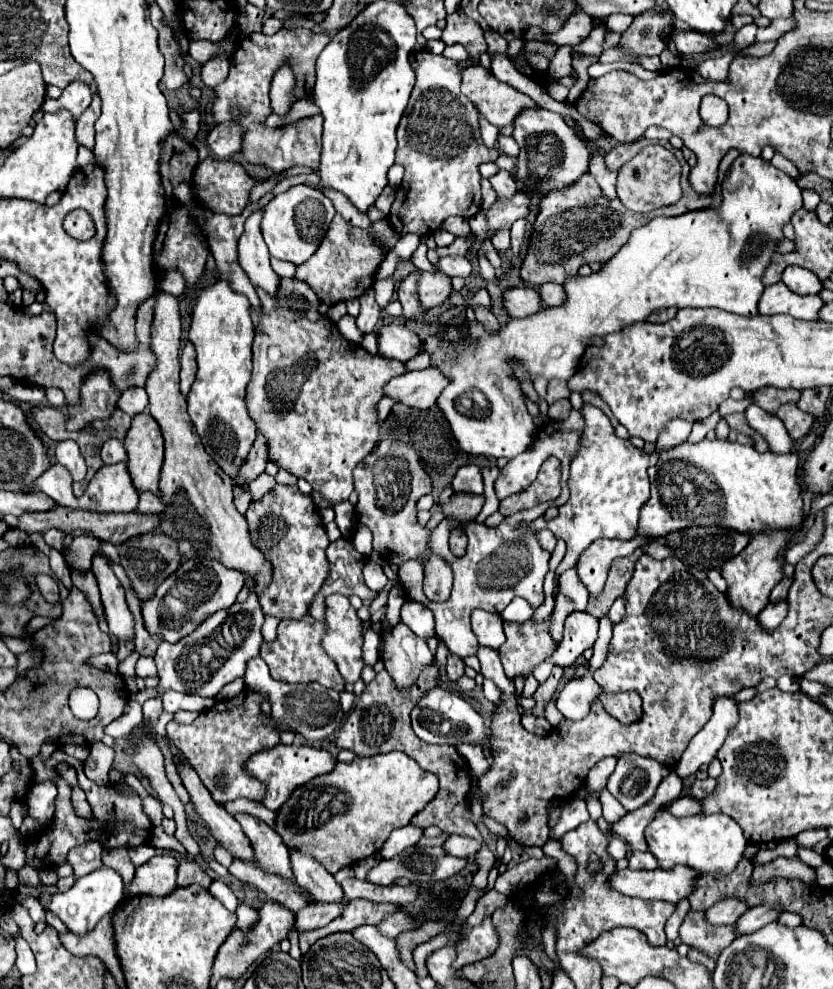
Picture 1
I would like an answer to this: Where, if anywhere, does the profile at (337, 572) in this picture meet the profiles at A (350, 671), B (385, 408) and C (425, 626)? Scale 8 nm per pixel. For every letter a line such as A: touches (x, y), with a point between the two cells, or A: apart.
A: touches (327, 596)
B: apart
C: apart

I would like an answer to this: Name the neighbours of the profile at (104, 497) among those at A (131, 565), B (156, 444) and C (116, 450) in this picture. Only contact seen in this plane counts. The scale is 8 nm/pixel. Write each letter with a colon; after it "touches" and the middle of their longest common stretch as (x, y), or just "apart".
A: apart
B: touches (131, 478)
C: touches (113, 463)

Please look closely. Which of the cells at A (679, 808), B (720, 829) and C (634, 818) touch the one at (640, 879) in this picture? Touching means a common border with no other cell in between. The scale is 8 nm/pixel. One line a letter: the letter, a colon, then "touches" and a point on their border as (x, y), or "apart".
A: apart
B: touches (683, 865)
C: apart

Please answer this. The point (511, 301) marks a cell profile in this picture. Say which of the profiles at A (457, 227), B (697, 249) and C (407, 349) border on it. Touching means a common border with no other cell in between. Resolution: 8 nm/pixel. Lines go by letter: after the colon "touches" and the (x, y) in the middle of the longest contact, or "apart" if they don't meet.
A: apart
B: touches (528, 315)
C: apart

